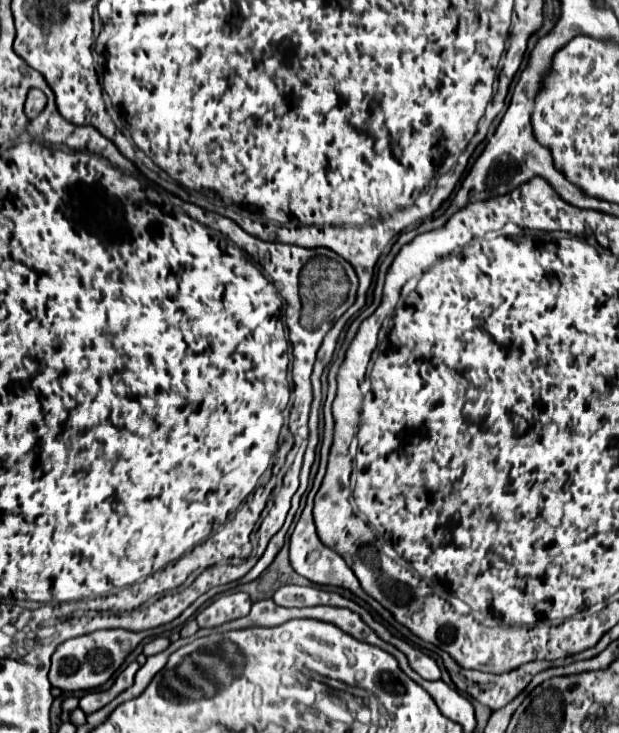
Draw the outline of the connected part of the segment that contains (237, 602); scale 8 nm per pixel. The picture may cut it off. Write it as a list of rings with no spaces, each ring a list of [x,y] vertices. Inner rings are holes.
[[[225,593],[217,597],[209,607],[197,615],[199,627],[219,627],[227,621],[245,617],[251,609],[251,599],[247,593]]]

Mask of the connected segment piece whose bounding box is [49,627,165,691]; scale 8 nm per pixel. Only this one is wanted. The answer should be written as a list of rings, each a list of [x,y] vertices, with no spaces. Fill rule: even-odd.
[[[165,627],[151,629],[151,631],[125,631],[125,629],[107,629],[107,631],[97,631],[81,637],[73,637],[63,641],[53,657],[51,657],[51,671],[49,671],[49,681],[53,687],[59,687],[61,691],[91,691],[107,683],[117,669],[123,665],[125,657],[145,639],[163,633]]]

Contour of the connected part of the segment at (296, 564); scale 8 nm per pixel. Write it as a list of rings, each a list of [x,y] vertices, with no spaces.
[[[307,505],[299,517],[299,523],[295,525],[295,531],[291,535],[291,543],[289,543],[289,563],[293,567],[293,571],[297,571],[301,577],[309,579],[311,583],[317,583],[317,585],[327,585],[327,587],[343,587],[343,589],[349,589],[353,595],[357,595],[359,599],[367,601],[369,605],[377,607],[373,603],[373,599],[361,589],[357,577],[353,575],[353,571],[347,567],[347,563],[335,553],[331,551],[329,547],[325,547],[319,537],[317,537],[317,531],[315,531],[315,525],[313,525],[313,515],[311,515],[311,505]]]

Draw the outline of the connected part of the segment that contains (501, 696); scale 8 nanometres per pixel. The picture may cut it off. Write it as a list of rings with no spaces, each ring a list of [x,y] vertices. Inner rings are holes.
[[[445,655],[445,667],[447,667],[455,687],[461,693],[467,693],[469,697],[477,699],[479,703],[491,707],[493,711],[511,703],[529,685],[529,681],[537,673],[541,673],[539,663],[527,663],[515,671],[503,673],[503,675],[491,675],[491,673],[463,669],[447,655]]]

